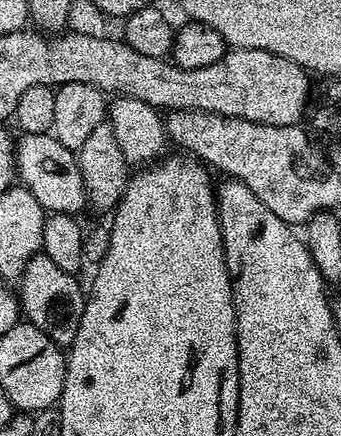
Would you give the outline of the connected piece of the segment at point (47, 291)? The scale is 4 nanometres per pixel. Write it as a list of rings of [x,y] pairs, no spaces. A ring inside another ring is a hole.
[[[40,253],[28,261],[17,285],[17,295],[24,318],[62,347],[73,344],[85,310],[85,291],[77,280],[79,279],[74,274],[60,270],[51,259]]]

